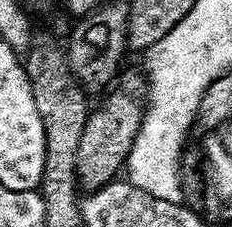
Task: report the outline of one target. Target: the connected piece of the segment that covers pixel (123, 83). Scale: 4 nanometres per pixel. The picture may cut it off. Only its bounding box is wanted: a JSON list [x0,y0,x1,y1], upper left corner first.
[77,68,147,191]

